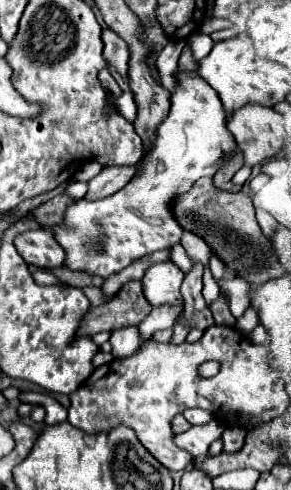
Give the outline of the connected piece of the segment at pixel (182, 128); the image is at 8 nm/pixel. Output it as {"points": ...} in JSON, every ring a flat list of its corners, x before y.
{"points":[[177,73,179,77,179,87,171,97,171,111,167,119,159,125,157,137,147,149,147,153,141,159,141,167,137,169,135,177,117,193,97,199,97,201,87,201,87,199,77,199,73,201,65,215,61,225,53,225,53,233,57,243,65,249,65,267,71,271,85,271,89,275,101,275,109,277,111,273,119,273,127,265,131,265,135,259,149,255,153,251,169,249,171,245,181,241,183,229,179,221,175,221,173,215,173,203,181,197,181,193,189,191,191,185,201,179,201,177,213,177,217,169,223,163,223,157,229,155,231,151,237,149,233,135,225,127,225,111,223,103,219,101,219,95,211,85,207,85,201,77,191,75,191,73]]}

